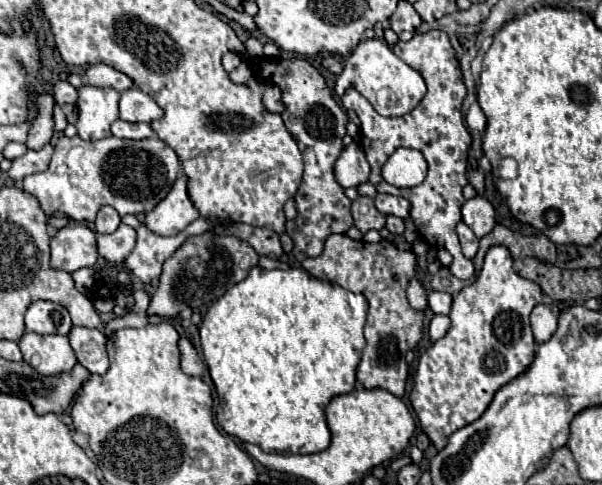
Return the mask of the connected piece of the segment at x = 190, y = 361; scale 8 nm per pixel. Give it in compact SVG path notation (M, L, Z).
M181 337L179 339L179 349L181 349L181 369L183 369L183 373L201 377L205 371L205 365L203 365L201 357L197 355L195 347L185 337Z

